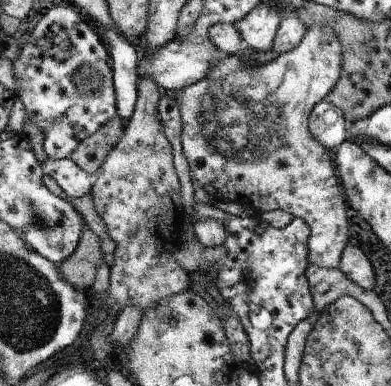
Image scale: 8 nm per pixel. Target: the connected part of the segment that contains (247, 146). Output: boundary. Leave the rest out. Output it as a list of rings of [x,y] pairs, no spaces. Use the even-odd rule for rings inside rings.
[[[313,25],[313,27],[307,27],[306,33],[301,39],[301,43],[295,47],[292,51],[281,53],[279,57],[269,61],[266,65],[263,65],[260,70],[256,67],[243,66],[247,55],[230,55],[225,54],[223,51],[218,50],[219,63],[211,69],[211,73],[183,89],[179,89],[182,92],[179,94],[177,101],[177,107],[179,107],[179,113],[182,121],[182,151],[187,159],[190,172],[193,173],[193,177],[197,179],[197,183],[203,187],[205,192],[212,197],[215,202],[233,201],[233,203],[240,203],[243,208],[249,208],[255,211],[257,215],[265,213],[265,211],[275,211],[281,209],[288,214],[303,219],[309,227],[311,227],[311,235],[308,240],[308,263],[313,263],[321,269],[333,269],[338,268],[341,263],[341,253],[343,249],[349,245],[349,238],[351,232],[349,231],[347,218],[347,199],[344,197],[343,185],[341,179],[337,176],[337,163],[331,159],[327,150],[327,147],[323,147],[323,143],[319,143],[319,139],[311,133],[309,129],[309,115],[313,111],[313,107],[323,100],[326,100],[327,95],[333,91],[335,83],[339,81],[341,77],[341,65],[343,59],[343,47],[341,47],[341,41],[337,39],[333,27],[329,25]]]

